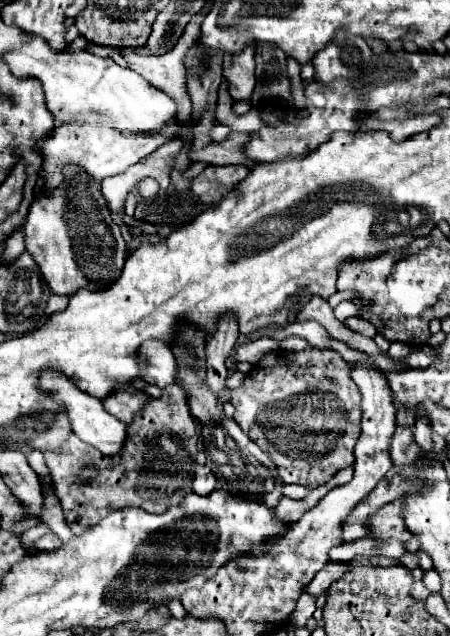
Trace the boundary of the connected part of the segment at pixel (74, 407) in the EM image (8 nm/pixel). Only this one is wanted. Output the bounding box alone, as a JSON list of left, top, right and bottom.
[39,372,127,456]

